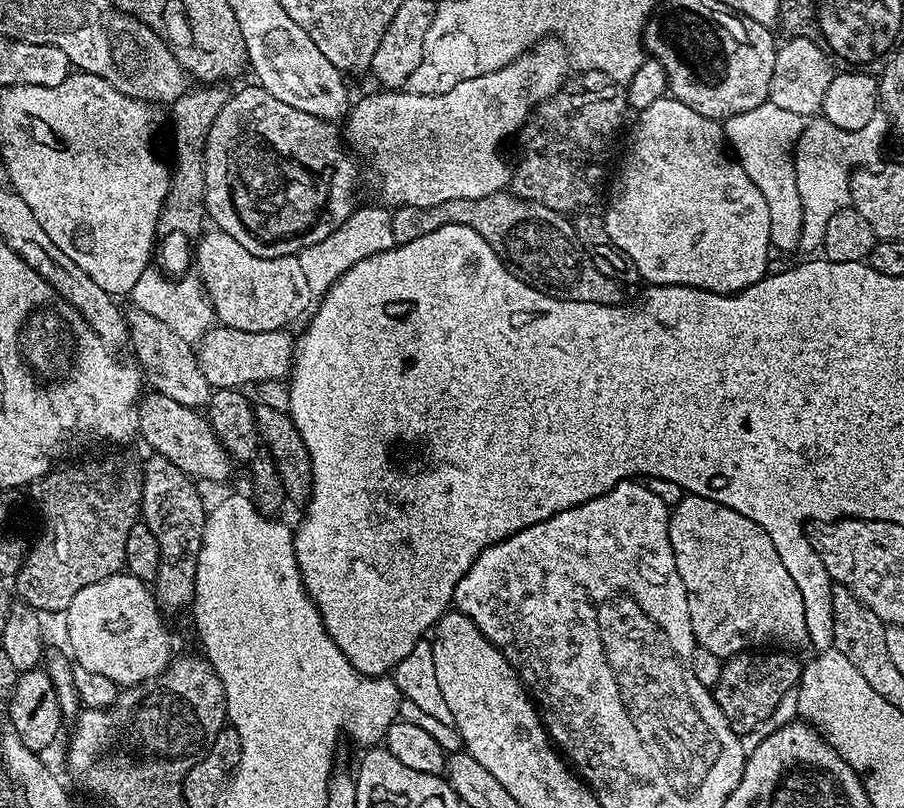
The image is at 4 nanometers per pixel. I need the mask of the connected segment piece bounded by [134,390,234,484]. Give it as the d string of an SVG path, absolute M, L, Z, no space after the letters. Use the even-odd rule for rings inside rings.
M148 390L136 401L134 409L134 428L152 447L151 451L162 458L170 458L178 470L188 476L200 480L213 480L220 484L232 476L234 461L228 455L220 440L214 434L207 419L197 409L182 406L182 402L174 398L166 398L166 394Z

